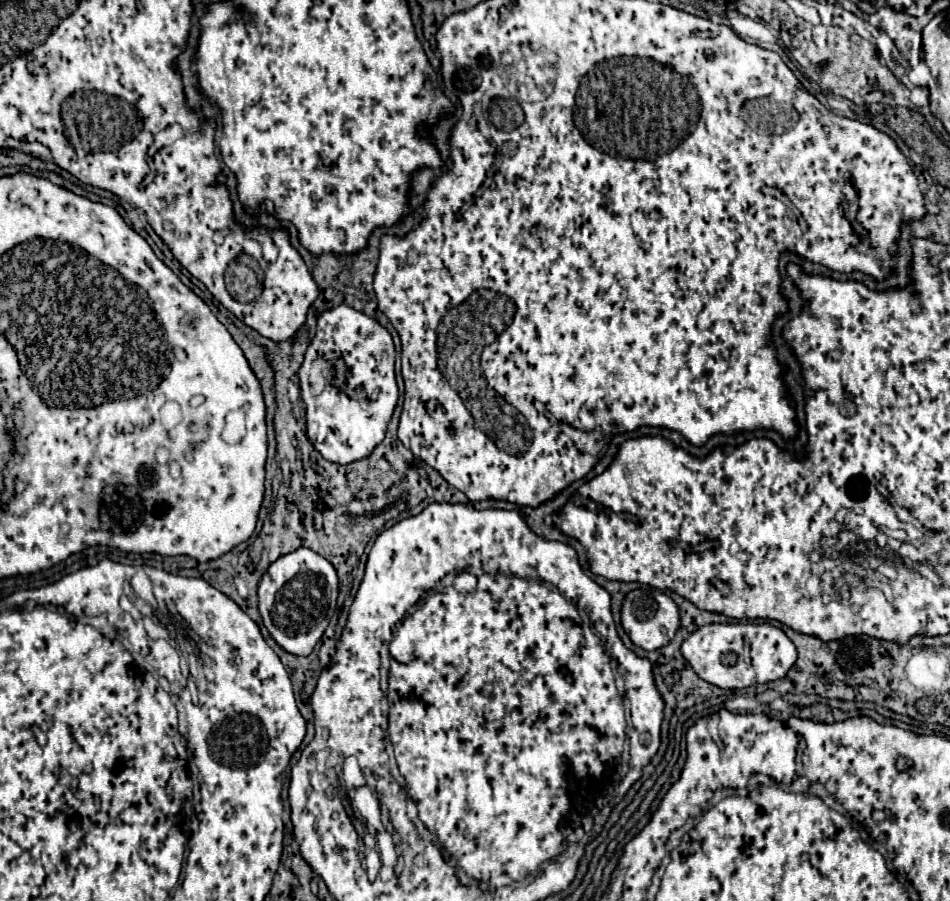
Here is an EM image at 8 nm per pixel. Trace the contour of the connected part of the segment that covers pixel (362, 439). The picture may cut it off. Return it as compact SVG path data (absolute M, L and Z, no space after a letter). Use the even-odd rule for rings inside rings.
M336 306L318 316L316 336L312 338L302 368L298 372L302 400L306 404L306 434L314 448L330 462L350 464L372 454L372 450L384 440L386 426L392 418L394 406L398 402L398 384L394 376L394 344L386 328L376 320L368 318L364 312L358 312L350 306ZM324 356L340 358L346 362L346 380L348 388L362 388L364 394L350 396L342 390L326 384L324 388L312 388L310 368L314 360Z

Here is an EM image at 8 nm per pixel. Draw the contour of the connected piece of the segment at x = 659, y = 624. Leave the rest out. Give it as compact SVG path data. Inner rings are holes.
M636 588L636 590L630 590L622 602L620 622L636 646L640 646L644 650L658 650L662 646L666 646L674 638L676 630L680 628L680 612L678 612L678 606L674 604L674 600L670 596L666 596L664 592Z

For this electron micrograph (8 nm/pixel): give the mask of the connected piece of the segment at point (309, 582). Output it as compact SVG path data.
M298 548L280 556L258 584L258 608L270 636L290 654L308 656L322 638L338 596L338 576L334 566L310 548Z

